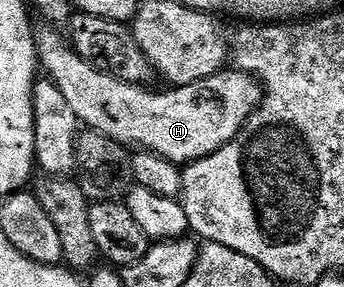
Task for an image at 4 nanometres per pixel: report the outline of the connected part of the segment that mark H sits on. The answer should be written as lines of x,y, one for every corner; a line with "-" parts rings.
44,29
48,30
35,31
36,56
39,65
43,73
51,78
54,84
58,84
58,89
62,91
62,96
66,96
70,108
74,108
76,119
87,129
102,132
113,138
115,142
125,144
134,142
135,147
153,150
171,162
187,164
212,154
236,138
236,135
248,125
248,118
253,110
260,105
261,83
253,75
245,74
242,70
225,68
189,86
164,88
164,91
159,94
156,90
147,90
149,88
147,85
127,82
116,74
109,74
107,69
83,58
73,50
71,41
59,29

